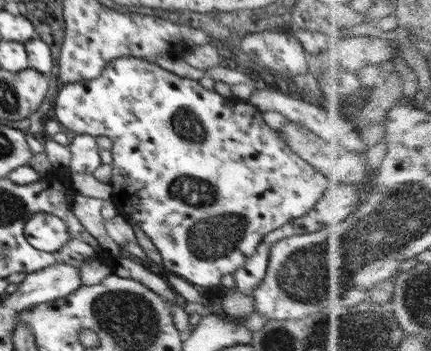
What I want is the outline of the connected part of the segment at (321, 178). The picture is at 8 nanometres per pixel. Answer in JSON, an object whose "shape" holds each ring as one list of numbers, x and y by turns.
{"shape":[[119,57,103,67,100,76,89,80,78,80,60,84,60,93,54,105,54,117,60,121,64,128,76,134,91,136,106,136,112,140,112,177,110,184,113,186,111,200,117,208,118,214,128,222,134,221,138,227,151,239,158,248,163,262,160,266,180,278,185,278,192,285,202,287,219,287,222,276,234,274,246,260,256,252,256,248,266,234,282,227,290,219,306,215,314,209,316,201,322,197,326,189,333,186,340,187,344,182,332,180,317,172,312,165,304,161,288,144,284,142,279,130,270,128,262,118,262,112,253,103,243,102,236,98,226,98,219,95,216,90,209,90,200,84,199,80,180,77,158,64,137,57]]}

